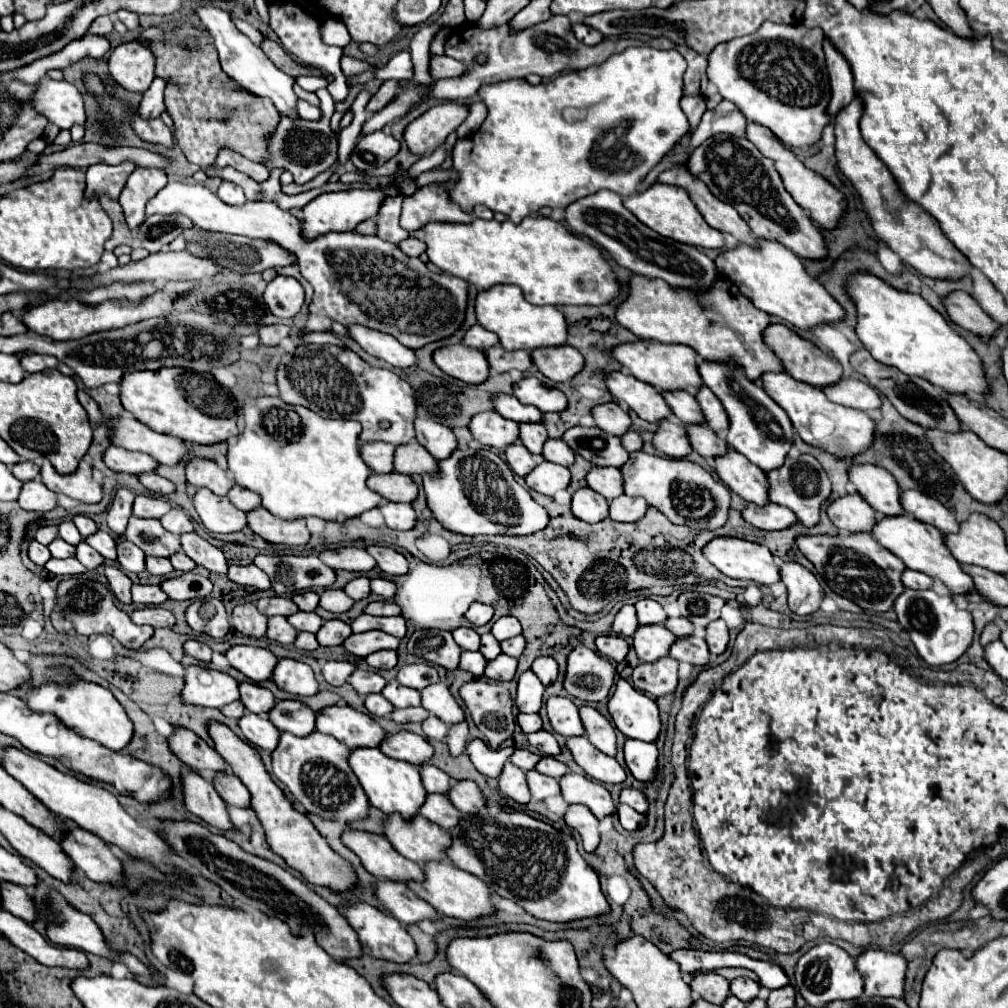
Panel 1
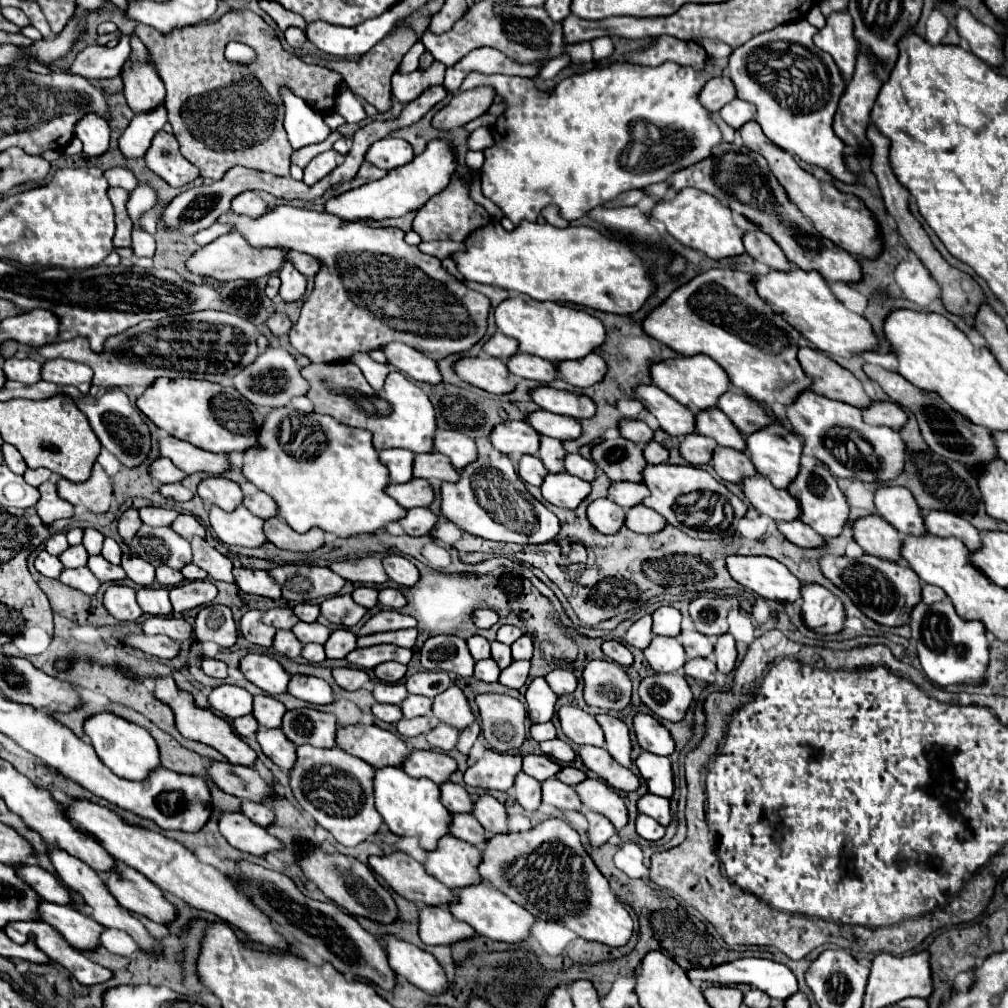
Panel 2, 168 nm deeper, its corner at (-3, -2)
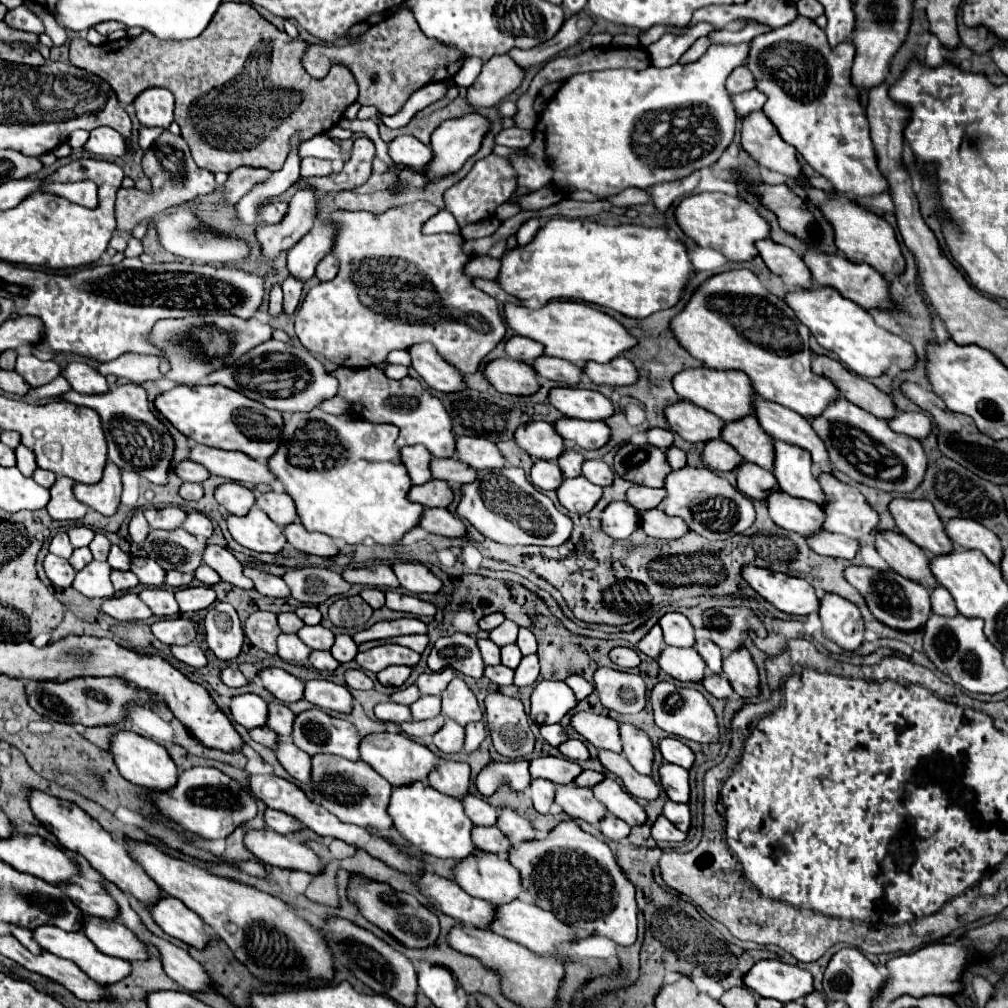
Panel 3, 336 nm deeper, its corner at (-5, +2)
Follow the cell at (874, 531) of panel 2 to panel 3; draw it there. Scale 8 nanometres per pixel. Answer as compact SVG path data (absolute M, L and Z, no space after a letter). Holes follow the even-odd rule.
M894 531L876 533L876 551L888 561L892 571L912 579L928 589L936 589L938 581L930 571L930 557L904 535Z

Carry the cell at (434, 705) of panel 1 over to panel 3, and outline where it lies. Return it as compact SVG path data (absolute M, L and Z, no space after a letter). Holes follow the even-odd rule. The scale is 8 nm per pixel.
M454 677L448 689L442 693L442 715L454 719L462 727L472 721L482 721L476 695L460 677Z

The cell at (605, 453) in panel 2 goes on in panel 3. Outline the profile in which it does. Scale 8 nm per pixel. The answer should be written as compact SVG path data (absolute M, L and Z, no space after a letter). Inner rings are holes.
M626 443L626 445L620 447L620 451L614 457L614 471L620 477L624 477L626 481L636 483L636 485L644 485L644 487L664 487L664 479L672 471L672 467L668 465L666 453L662 449L652 447L652 445L638 447L638 445Z

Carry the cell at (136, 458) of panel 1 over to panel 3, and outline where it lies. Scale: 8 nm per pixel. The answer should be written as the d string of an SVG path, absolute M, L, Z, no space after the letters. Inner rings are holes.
M182 461L178 467L176 467L176 473L184 479L184 481L196 481L196 483L202 483L210 477L210 471L200 465L200 463L194 463L194 461Z

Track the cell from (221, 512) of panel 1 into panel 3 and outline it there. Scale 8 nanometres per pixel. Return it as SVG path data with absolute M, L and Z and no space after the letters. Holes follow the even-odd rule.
M252 507L248 515L228 517L228 531L232 537L246 549L258 553L280 553L288 549L288 541L282 533L282 527L276 525L262 509Z

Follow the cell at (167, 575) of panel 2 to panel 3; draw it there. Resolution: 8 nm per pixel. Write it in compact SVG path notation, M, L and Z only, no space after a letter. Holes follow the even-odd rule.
M168 571L168 573L166 573L166 585L174 587L174 589L188 587L192 579L194 579L194 577L188 575L188 573L176 573L176 571Z

